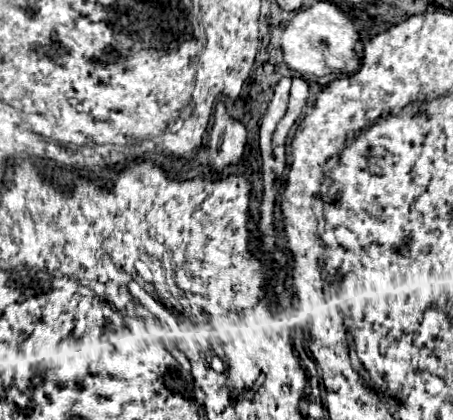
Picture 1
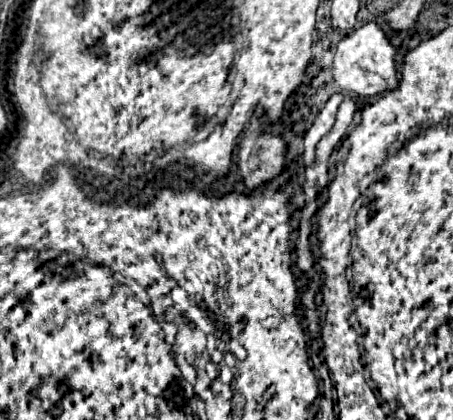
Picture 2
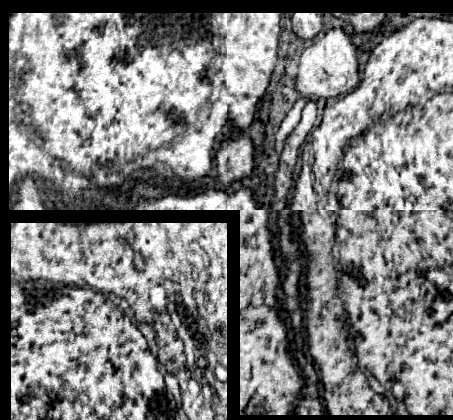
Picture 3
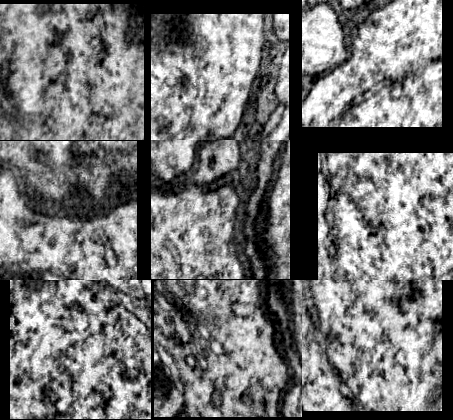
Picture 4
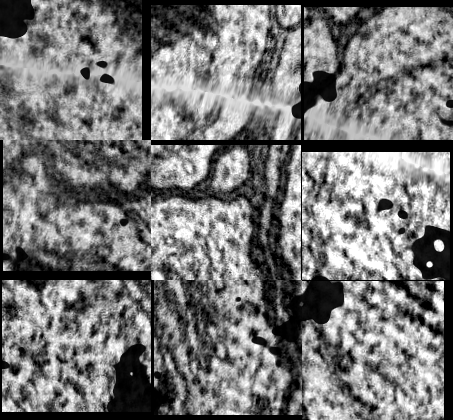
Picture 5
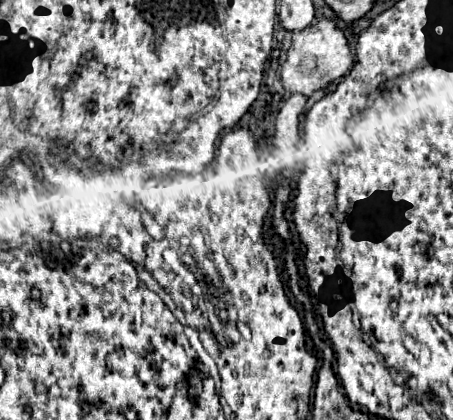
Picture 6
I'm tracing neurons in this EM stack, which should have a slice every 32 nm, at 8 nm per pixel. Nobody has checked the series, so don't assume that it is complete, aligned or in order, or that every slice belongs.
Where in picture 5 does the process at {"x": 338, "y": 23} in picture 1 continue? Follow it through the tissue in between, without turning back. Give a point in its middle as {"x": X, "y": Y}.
{"x": 311, "y": 57}

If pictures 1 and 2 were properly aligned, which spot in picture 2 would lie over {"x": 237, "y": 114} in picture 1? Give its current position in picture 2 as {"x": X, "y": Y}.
{"x": 279, "y": 123}

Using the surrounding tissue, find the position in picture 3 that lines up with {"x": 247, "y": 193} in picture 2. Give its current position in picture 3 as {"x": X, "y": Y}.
{"x": 226, "y": 187}

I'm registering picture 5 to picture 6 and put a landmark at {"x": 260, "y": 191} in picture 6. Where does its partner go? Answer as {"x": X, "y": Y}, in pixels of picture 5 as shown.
{"x": 243, "y": 218}

